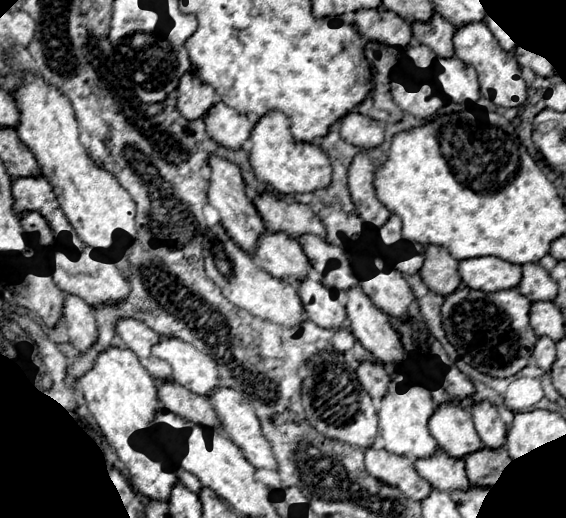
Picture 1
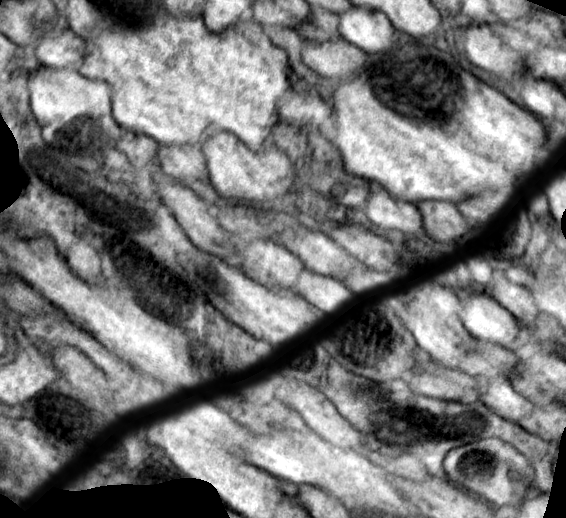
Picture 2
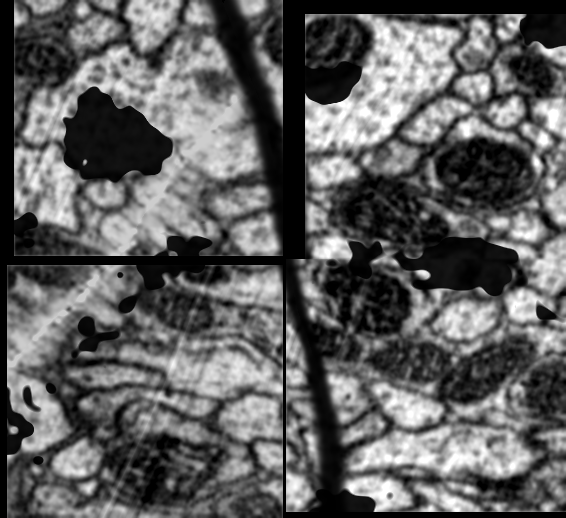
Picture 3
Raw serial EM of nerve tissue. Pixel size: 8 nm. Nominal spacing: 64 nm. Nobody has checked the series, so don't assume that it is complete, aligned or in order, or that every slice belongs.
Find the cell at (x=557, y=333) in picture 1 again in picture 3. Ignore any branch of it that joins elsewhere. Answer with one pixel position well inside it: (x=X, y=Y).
(x=506, y=113)

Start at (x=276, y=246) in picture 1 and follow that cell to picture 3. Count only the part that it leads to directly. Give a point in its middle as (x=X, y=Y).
(x=266, y=236)

